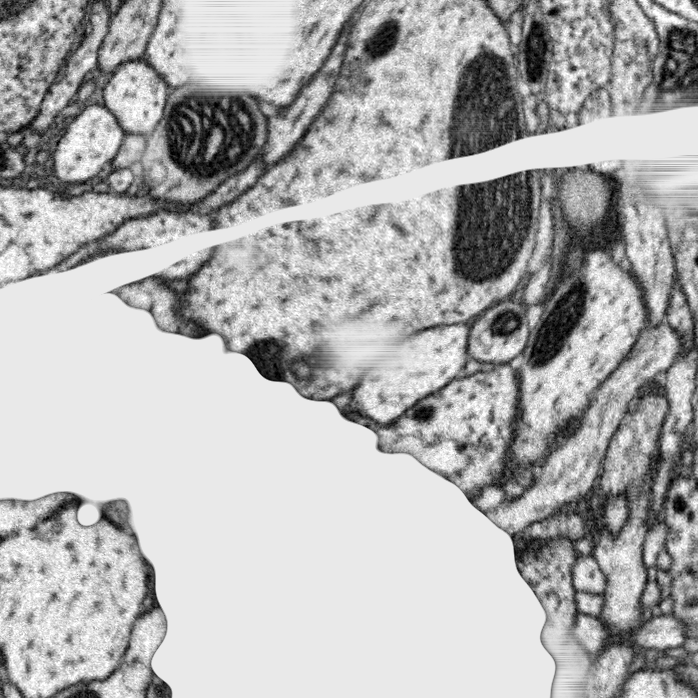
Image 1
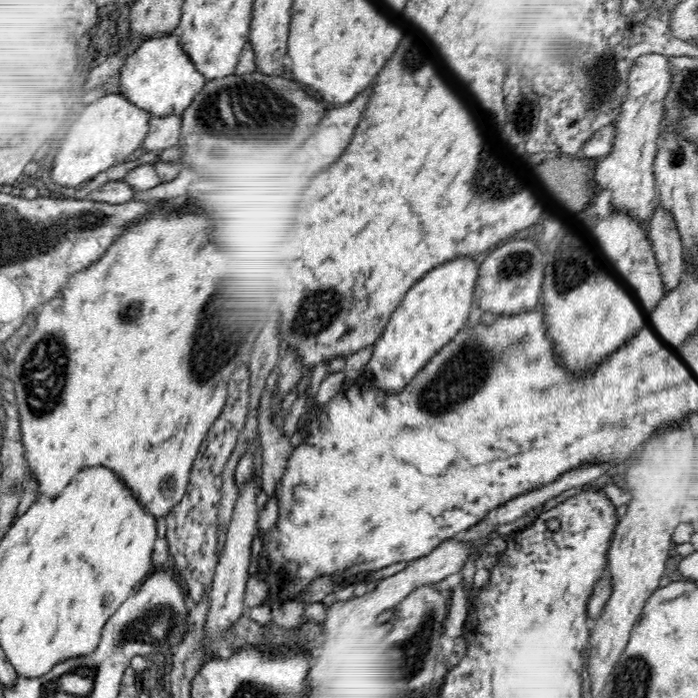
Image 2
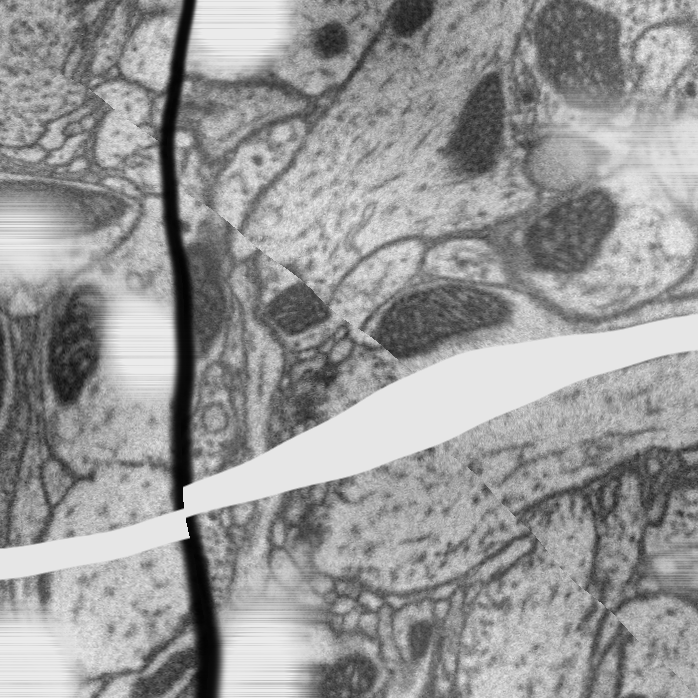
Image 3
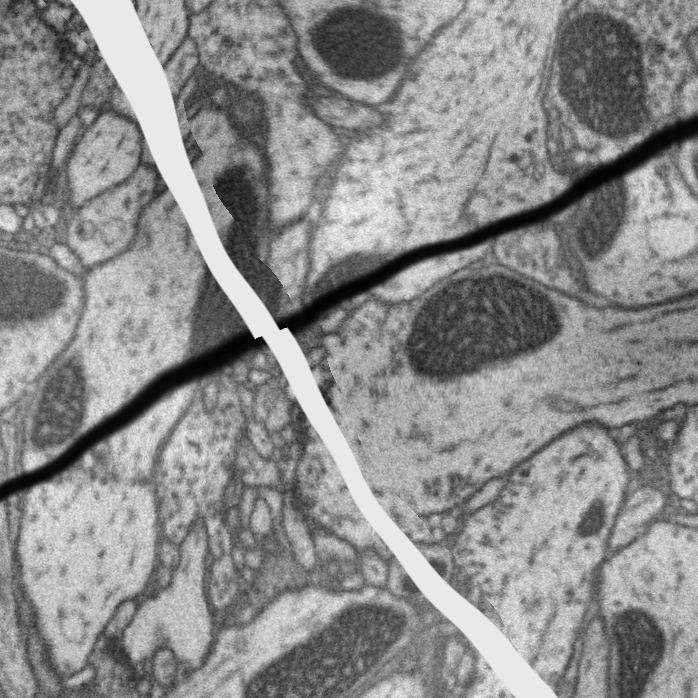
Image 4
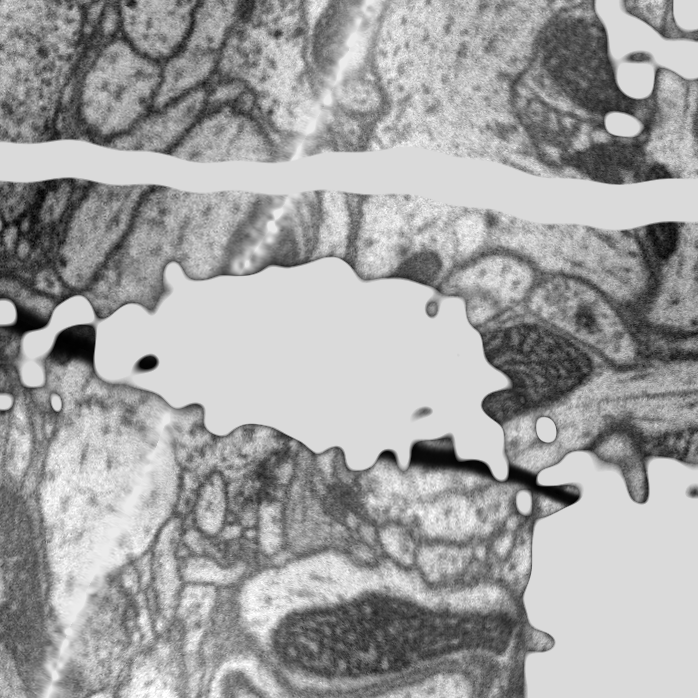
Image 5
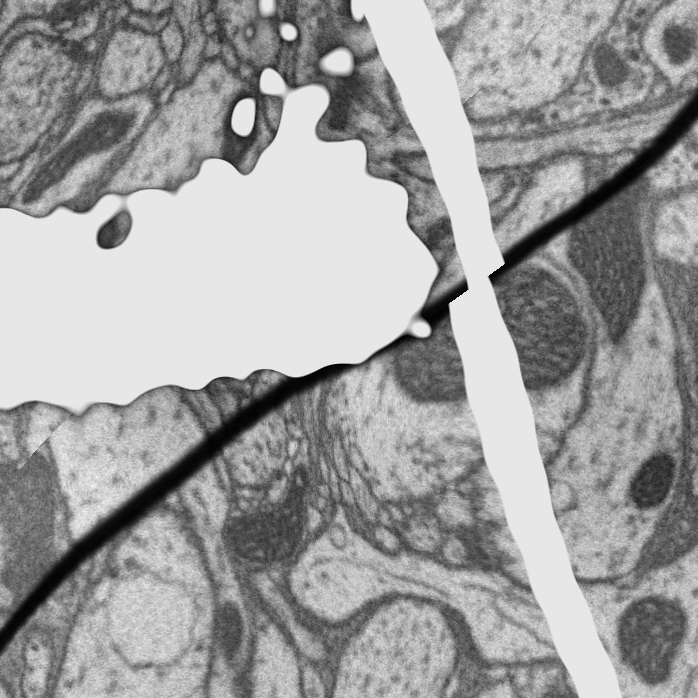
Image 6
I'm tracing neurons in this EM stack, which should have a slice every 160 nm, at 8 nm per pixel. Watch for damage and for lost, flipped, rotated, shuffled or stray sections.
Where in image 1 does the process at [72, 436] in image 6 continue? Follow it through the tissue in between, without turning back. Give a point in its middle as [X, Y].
[59, 595]

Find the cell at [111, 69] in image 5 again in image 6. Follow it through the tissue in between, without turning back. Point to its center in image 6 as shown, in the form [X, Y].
[131, 61]

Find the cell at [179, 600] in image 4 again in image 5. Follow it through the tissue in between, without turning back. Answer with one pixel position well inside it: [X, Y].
[209, 514]

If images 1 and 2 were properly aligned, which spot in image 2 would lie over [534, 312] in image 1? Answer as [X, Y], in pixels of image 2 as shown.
[537, 252]

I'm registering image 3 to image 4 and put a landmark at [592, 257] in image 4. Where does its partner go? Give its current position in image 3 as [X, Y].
[580, 260]

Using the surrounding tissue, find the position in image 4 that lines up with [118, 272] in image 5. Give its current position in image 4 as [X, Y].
[125, 259]

